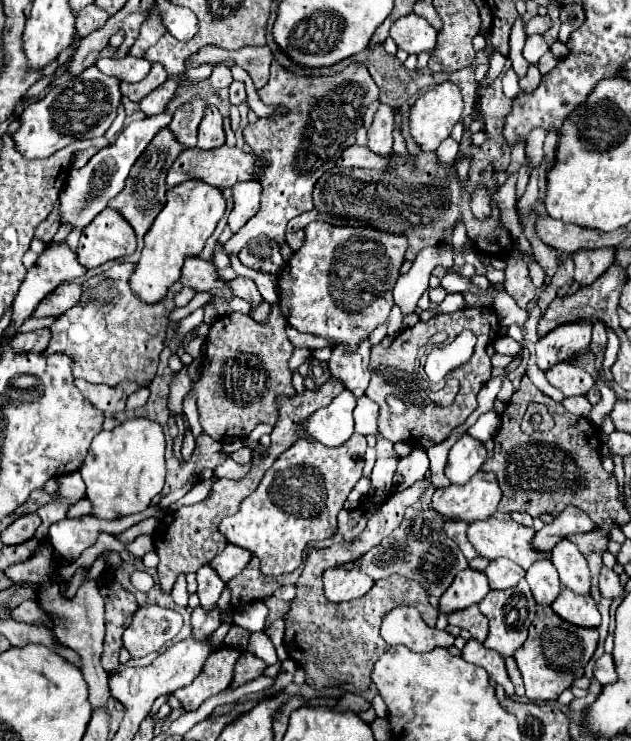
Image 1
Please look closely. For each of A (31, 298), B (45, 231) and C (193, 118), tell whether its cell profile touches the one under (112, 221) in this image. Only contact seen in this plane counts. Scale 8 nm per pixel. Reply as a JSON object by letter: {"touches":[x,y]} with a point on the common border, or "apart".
{"A":{"touches":[79,262]},"B":"apart","C":"apart"}

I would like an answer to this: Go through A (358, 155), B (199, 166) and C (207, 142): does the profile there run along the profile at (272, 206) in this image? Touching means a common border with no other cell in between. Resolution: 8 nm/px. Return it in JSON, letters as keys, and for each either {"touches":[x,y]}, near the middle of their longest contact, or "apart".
{"A":{"touches":[341,154]},"B":{"touches":[255,155]},"C":"apart"}

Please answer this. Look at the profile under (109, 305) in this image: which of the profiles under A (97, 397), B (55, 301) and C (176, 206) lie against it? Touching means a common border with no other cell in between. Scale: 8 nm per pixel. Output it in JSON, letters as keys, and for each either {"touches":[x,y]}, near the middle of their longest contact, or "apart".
{"A":{"touches":[108,385]},"B":{"touches":[72,305]},"C":{"touches":[138,297]}}

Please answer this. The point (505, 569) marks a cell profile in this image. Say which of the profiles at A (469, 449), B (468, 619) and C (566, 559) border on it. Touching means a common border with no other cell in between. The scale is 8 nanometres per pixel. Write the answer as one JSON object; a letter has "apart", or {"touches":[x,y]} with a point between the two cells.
{"A":"apart","B":"apart","C":"apart"}

